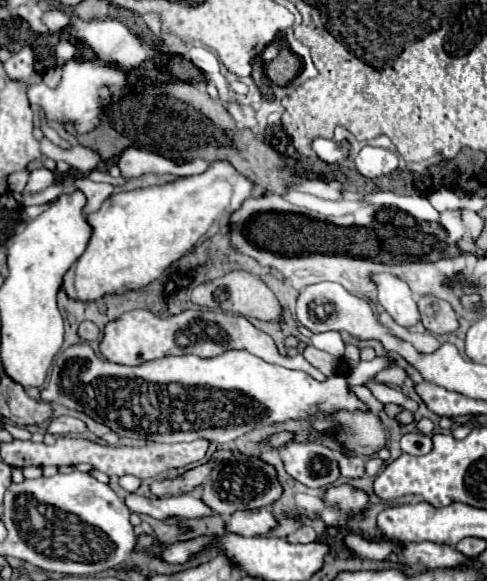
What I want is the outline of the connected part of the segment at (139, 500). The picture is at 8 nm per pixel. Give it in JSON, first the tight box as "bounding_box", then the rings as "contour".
{"bounding_box":[125,493,213,519],"contour":[[[135,493],[127,495],[125,505],[135,513],[147,513],[155,519],[203,519],[211,517],[213,511],[193,495],[179,495],[179,497],[139,497]]]}

